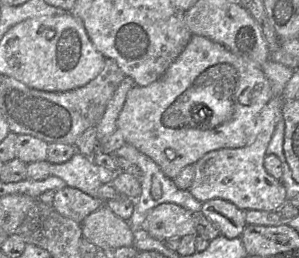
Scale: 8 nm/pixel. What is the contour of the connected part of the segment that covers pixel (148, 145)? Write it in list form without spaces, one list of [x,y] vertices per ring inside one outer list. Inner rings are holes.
[[[192,35],[180,55],[172,62],[165,73],[152,84],[142,87],[134,85],[128,92],[124,106],[118,116],[116,127],[127,144],[133,145],[150,157],[170,179],[174,179],[188,165],[194,165],[207,153],[227,148],[242,148],[253,143],[256,138],[256,122],[263,108],[272,99],[272,90],[261,66],[251,60],[232,53],[223,45],[200,35]]]

